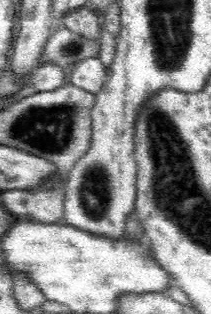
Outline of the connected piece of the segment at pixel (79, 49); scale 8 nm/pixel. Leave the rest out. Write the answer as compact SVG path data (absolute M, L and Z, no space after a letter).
M65 26L55 29L41 56L42 62L55 62L58 66L74 66L88 58L96 58L100 54L101 42L87 40L82 35L68 30Z

